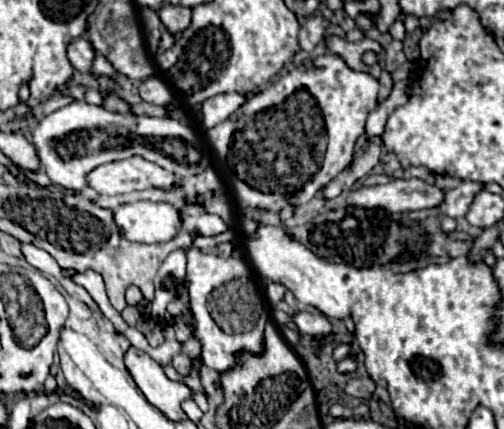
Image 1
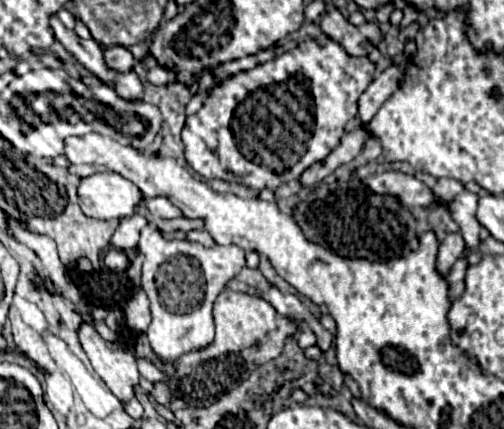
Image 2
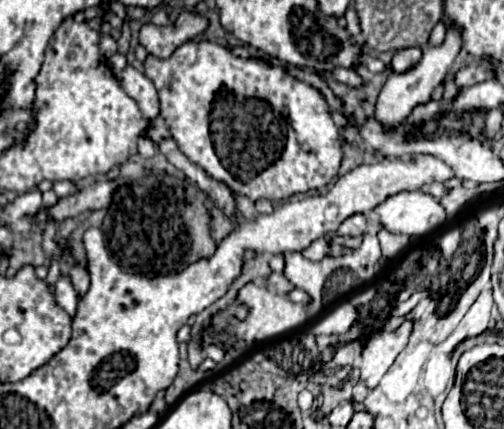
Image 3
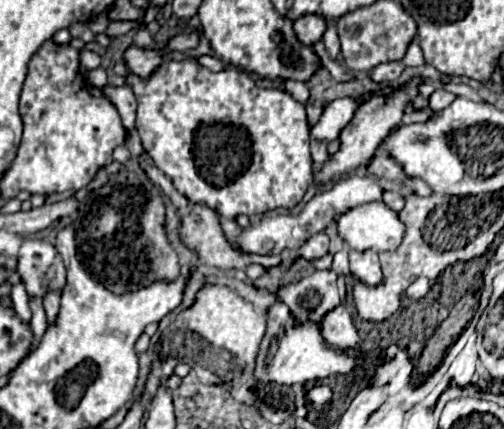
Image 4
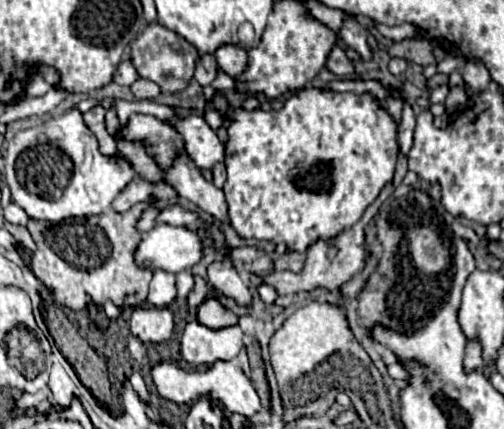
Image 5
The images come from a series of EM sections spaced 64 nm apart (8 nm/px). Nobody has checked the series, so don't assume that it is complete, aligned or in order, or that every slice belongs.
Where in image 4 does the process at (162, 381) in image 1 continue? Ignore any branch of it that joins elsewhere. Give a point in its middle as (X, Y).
(350, 425)

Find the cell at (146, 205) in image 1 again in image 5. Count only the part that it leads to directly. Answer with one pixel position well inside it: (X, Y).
(166, 248)

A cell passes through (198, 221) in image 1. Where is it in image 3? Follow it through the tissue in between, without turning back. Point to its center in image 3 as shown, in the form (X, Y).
(355, 225)

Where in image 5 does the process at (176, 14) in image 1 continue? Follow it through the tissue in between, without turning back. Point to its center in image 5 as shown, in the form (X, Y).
(232, 59)

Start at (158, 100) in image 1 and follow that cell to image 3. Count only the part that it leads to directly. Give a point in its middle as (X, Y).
(405, 60)

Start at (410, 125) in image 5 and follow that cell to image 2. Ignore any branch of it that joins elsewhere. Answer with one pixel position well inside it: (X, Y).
(388, 82)

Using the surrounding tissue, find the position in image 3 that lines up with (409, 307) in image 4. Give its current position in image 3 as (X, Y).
(422, 257)

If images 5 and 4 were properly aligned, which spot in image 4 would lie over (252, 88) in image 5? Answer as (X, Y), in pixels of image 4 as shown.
(283, 63)

